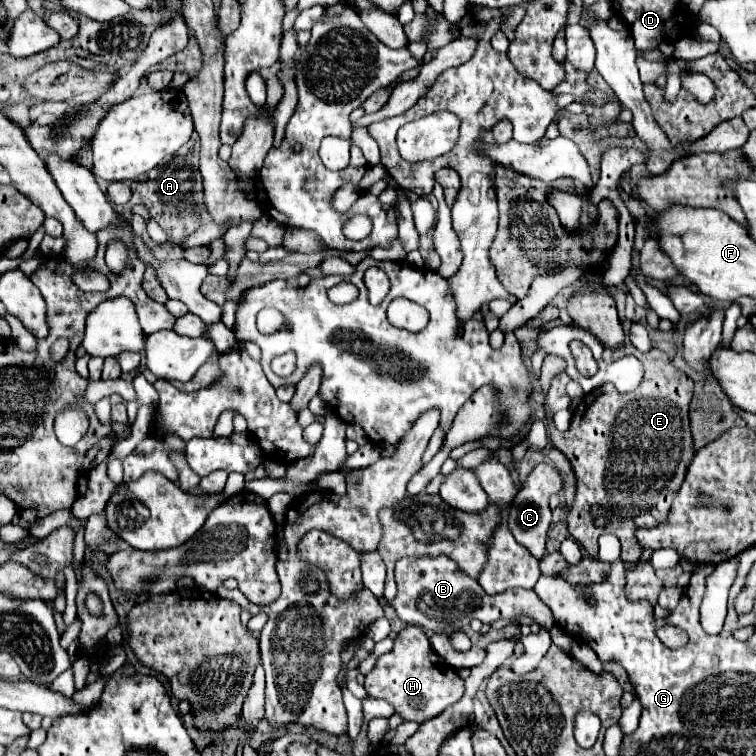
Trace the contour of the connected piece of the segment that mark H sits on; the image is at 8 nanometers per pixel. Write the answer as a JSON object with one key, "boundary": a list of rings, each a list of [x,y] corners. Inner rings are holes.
{"boundary":[[[408,626],[400,632],[394,648],[376,660],[376,666],[366,674],[364,688],[368,696],[382,698],[394,706],[404,722],[422,724],[464,696],[464,678],[448,666],[430,646],[428,636],[420,626]]]}

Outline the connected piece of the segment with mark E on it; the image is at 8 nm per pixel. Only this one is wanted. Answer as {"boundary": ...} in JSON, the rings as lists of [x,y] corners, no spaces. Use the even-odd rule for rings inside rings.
{"boundary":[[[624,346],[624,356],[626,354],[634,354],[638,360],[642,360],[642,364],[644,364],[644,370],[646,370],[646,374],[644,374],[644,380],[642,380],[642,384],[640,384],[640,388],[638,390],[634,390],[634,392],[628,392],[628,398],[624,398],[624,394],[620,394],[620,392],[616,392],[616,388],[612,386],[612,384],[604,384],[604,386],[600,386],[600,388],[596,388],[596,390],[592,390],[592,392],[588,392],[584,398],[582,398],[582,402],[576,406],[576,410],[574,410],[574,416],[572,416],[572,422],[570,422],[570,428],[566,430],[566,432],[560,432],[560,430],[556,430],[556,426],[554,426],[554,422],[552,422],[552,416],[548,414],[548,432],[550,432],[550,440],[554,442],[554,446],[558,448],[558,450],[562,450],[564,454],[566,454],[566,458],[572,462],[572,468],[574,468],[574,472],[576,472],[576,478],[578,478],[578,490],[576,490],[576,498],[574,498],[574,506],[570,508],[570,512],[568,512],[568,530],[570,530],[570,534],[582,544],[582,548],[590,554],[590,556],[596,556],[598,554],[598,538],[602,536],[602,534],[614,534],[614,536],[618,536],[620,538],[620,542],[622,542],[622,560],[624,562],[632,562],[632,564],[636,564],[638,560],[640,560],[640,554],[642,554],[642,548],[640,548],[640,544],[638,544],[638,540],[636,540],[636,530],[638,528],[656,528],[656,526],[660,526],[662,522],[666,522],[666,518],[668,518],[668,510],[670,510],[670,504],[672,504],[672,500],[676,498],[676,492],[680,490],[680,486],[682,486],[682,482],[684,482],[684,476],[686,476],[686,468],[688,468],[688,464],[692,462],[692,456],[694,456],[694,442],[692,442],[692,430],[690,430],[690,400],[692,400],[692,390],[694,390],[694,382],[682,372],[682,370],[678,370],[672,362],[670,362],[670,358],[664,354],[664,352],[660,352],[660,350],[656,350],[656,348],[652,348],[650,352],[646,352],[646,354],[642,354],[640,350],[636,350],[634,346]],[[614,422],[616,424],[624,424],[624,428],[612,428],[614,426]]]}

